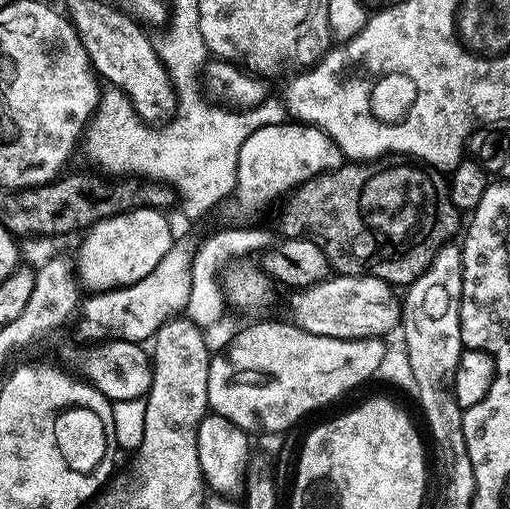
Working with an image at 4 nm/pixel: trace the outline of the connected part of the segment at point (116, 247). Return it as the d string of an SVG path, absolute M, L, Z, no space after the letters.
M133 209L112 215L85 230L80 253L76 256L76 272L81 284L87 290L94 285L117 289L120 285L131 285L144 279L144 275L154 270L176 244L166 216L161 209Z

